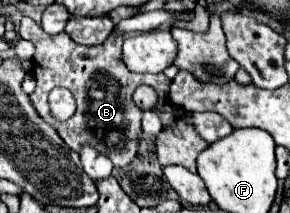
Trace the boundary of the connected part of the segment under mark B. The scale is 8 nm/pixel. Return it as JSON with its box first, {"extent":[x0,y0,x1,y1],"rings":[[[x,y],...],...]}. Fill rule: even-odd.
{"extent":[17,17,171,167],"rings":[[[23,17],[17,33],[21,39],[29,39],[35,45],[33,77],[37,81],[37,87],[29,97],[33,107],[41,113],[41,117],[55,125],[59,137],[65,141],[69,149],[79,151],[83,143],[91,143],[97,151],[105,153],[115,167],[127,167],[137,155],[139,137],[143,133],[141,131],[143,111],[133,103],[131,99],[133,91],[143,83],[167,83],[169,93],[171,81],[163,73],[159,75],[131,73],[121,59],[121,45],[123,45],[121,31],[113,31],[111,37],[99,47],[85,47],[71,41],[67,33],[49,35],[33,19]],[[53,87],[67,87],[77,101],[77,111],[67,121],[55,121],[51,117],[48,95]]]}

